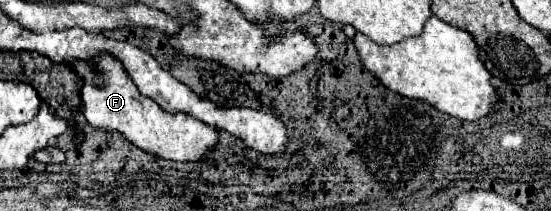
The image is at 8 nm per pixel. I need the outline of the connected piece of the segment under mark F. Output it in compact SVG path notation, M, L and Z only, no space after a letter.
M101 52L93 60L73 60L69 66L83 82L81 108L93 128L117 130L137 148L177 162L201 160L205 152L217 144L217 130L209 124L183 112L171 114L163 110L155 100L139 94L133 80L123 70L123 64L109 52Z

